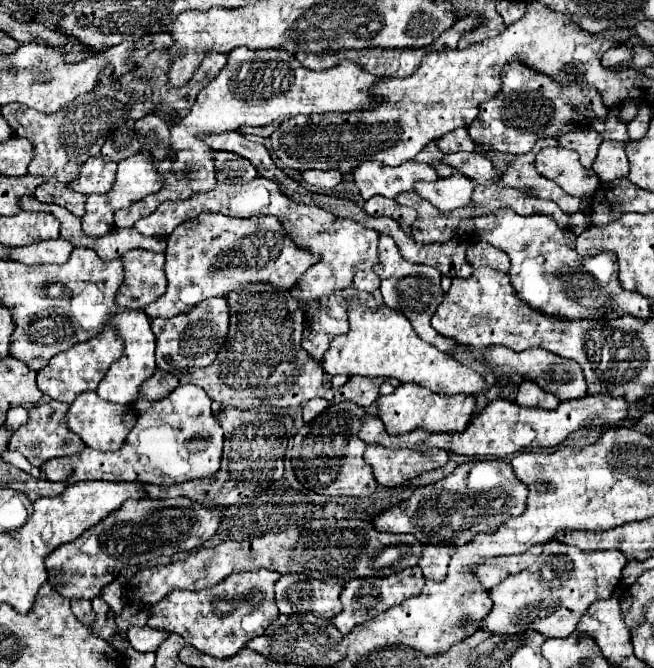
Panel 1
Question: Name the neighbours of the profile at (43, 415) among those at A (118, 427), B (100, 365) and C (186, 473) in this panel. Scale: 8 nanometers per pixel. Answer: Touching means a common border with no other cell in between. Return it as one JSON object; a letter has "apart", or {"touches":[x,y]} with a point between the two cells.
{"A":{"touches":[72,430]},"B":{"touches":[57,400]},"C":{"touches":[63,456]}}

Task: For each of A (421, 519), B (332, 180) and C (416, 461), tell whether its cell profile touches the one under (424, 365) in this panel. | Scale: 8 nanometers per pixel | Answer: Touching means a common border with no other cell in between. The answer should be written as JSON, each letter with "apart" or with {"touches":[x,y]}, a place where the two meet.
{"A":"apart","B":"apart","C":"apart"}

